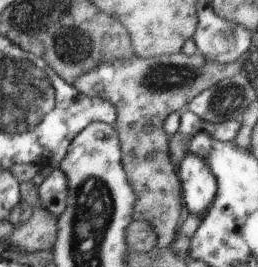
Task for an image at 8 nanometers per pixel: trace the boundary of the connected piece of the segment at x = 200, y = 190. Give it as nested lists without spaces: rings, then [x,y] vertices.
[[[189,153],[177,164],[187,214],[208,210],[216,194],[216,177],[201,156]]]

